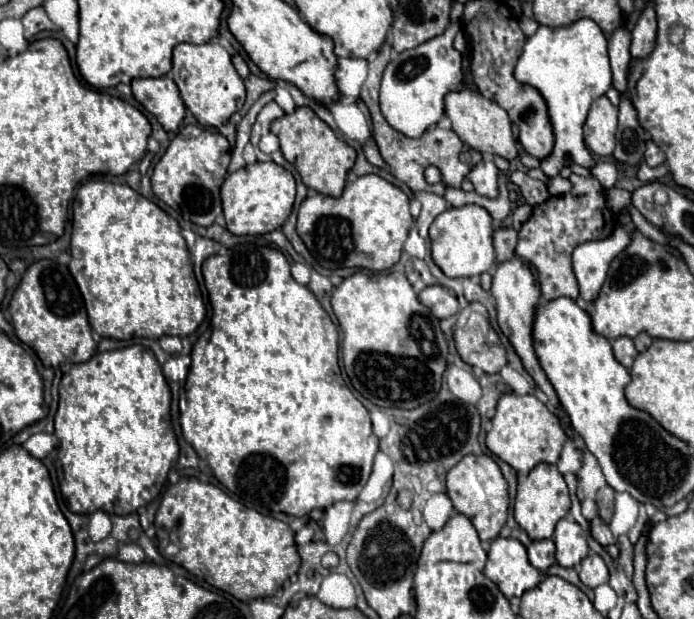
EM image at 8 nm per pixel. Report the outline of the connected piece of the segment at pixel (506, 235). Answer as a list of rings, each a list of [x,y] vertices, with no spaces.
[[[498,228],[494,232],[494,248],[496,248],[496,260],[504,262],[514,256],[518,232],[514,228]]]

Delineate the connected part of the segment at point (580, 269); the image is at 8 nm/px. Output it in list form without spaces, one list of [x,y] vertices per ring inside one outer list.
[[[618,226],[606,240],[584,242],[574,250],[574,274],[580,284],[580,298],[590,306],[600,294],[610,262],[630,244],[630,232]]]

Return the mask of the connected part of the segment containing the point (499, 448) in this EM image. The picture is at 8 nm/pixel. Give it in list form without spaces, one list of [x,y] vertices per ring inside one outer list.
[[[502,394],[492,420],[492,430],[486,436],[486,446],[492,454],[508,462],[516,472],[528,474],[536,464],[556,464],[566,442],[560,420],[534,394]]]

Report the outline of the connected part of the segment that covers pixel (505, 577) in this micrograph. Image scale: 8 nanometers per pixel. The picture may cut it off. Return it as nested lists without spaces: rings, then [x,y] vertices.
[[[496,538],[488,550],[488,562],[482,572],[506,598],[520,598],[540,582],[540,572],[530,566],[526,548],[516,538]]]

